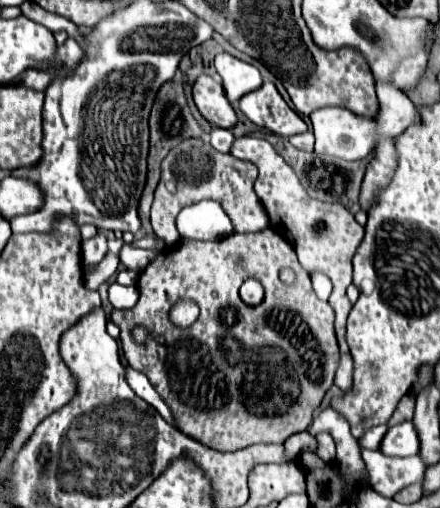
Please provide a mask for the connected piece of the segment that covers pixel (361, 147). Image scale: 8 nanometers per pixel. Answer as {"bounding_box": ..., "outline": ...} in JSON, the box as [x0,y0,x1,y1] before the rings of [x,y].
{"bounding_box":[311,83,415,161],"outline":[[[391,83],[379,85],[379,113],[375,117],[355,115],[343,107],[323,107],[311,113],[313,133],[315,133],[315,153],[317,155],[331,155],[345,161],[359,161],[365,159],[381,139],[397,137],[399,133],[415,121],[415,109],[409,97],[399,93]]]}

